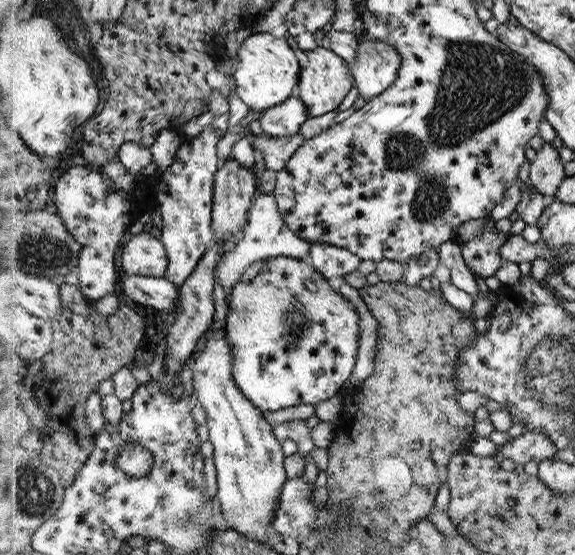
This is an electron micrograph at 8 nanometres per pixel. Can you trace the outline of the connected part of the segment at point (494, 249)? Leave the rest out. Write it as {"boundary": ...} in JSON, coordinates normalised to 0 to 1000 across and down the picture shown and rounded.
{"boundary":[[[843,393],[842,411],[831,431],[800,438],[809,476],[823,485],[824,497],[852,499],[877,476],[866,452],[892,420],[868,420],[859,411],[859,402],[856,393]]]}

